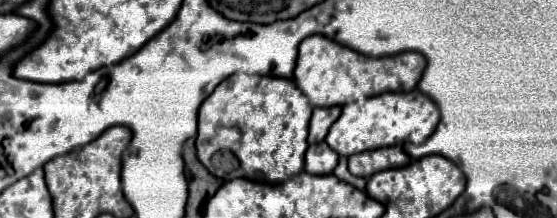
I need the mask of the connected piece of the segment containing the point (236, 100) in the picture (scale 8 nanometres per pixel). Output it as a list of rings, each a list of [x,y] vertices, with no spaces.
[[[232,75],[224,79],[200,107],[196,149],[202,165],[216,177],[228,181],[236,177],[280,183],[305,170],[308,128],[312,105],[292,79],[272,75]]]

